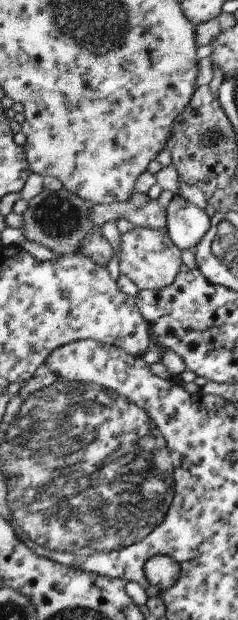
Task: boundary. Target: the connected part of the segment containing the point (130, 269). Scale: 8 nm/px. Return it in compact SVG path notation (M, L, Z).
M136 226L120 236L121 243L118 248L120 274L129 277L139 291L143 289L163 291L174 283L181 268L181 250L171 240L166 227L152 229Z

